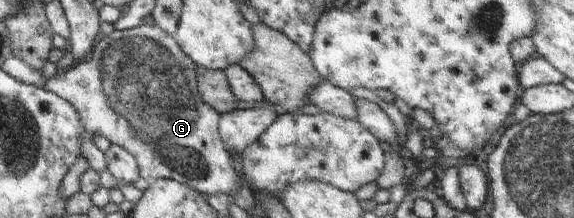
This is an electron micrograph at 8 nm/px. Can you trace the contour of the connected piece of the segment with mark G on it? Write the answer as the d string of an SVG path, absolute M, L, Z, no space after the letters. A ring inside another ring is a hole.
M141 23L137 27L114 30L106 35L92 47L86 59L59 71L51 79L45 78L45 90L75 107L89 136L101 135L129 152L137 163L139 177L151 182L157 179L175 180L204 195L234 193L232 197L235 199L240 192L237 191L237 173L233 169L230 152L217 131L220 113L203 101L194 66L174 36L155 24L148 26Z

